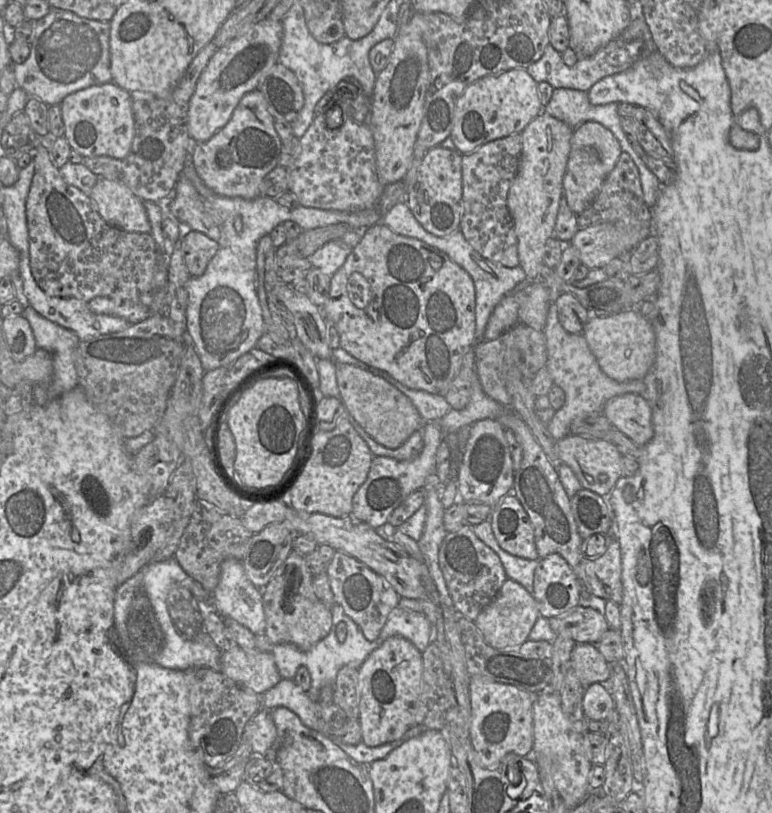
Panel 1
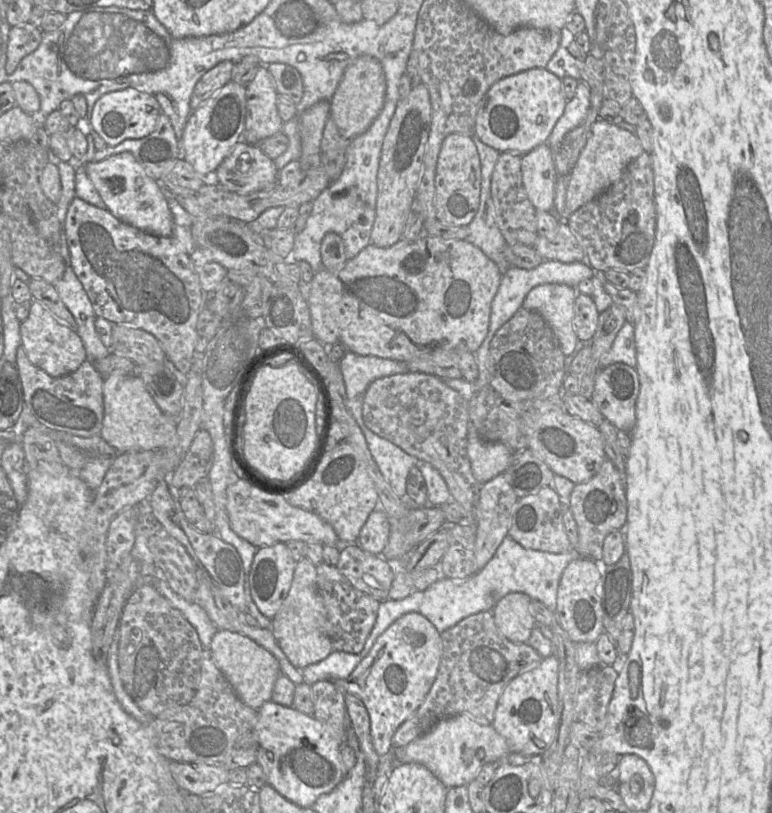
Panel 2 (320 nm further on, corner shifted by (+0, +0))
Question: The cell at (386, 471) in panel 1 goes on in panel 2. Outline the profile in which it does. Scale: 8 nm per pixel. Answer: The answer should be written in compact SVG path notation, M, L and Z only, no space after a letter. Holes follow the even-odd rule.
M374 509L360 530L357 544L365 551L382 556L390 535L389 519L382 509Z

